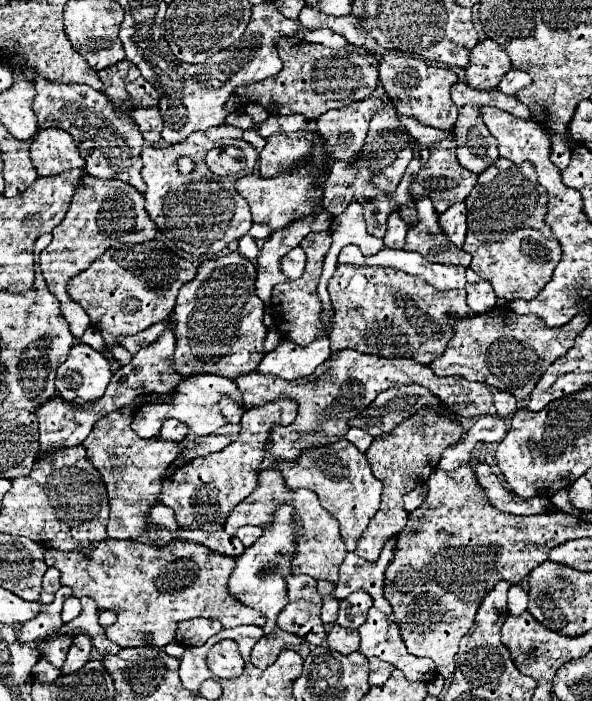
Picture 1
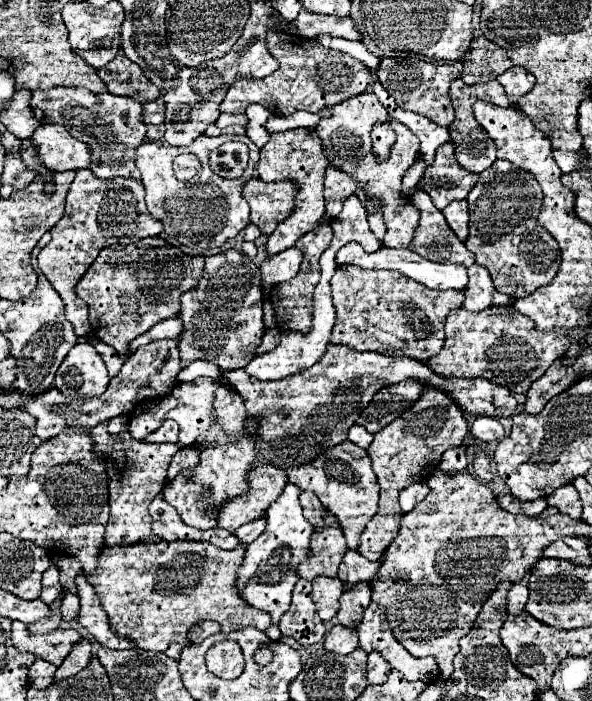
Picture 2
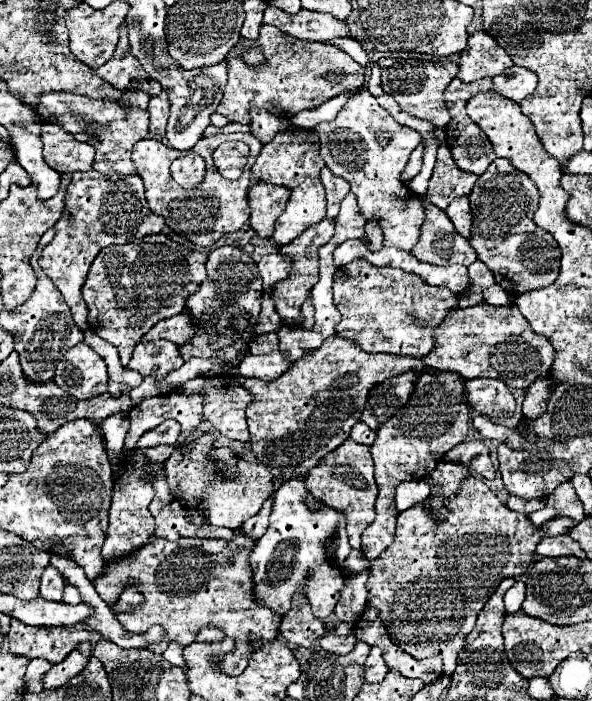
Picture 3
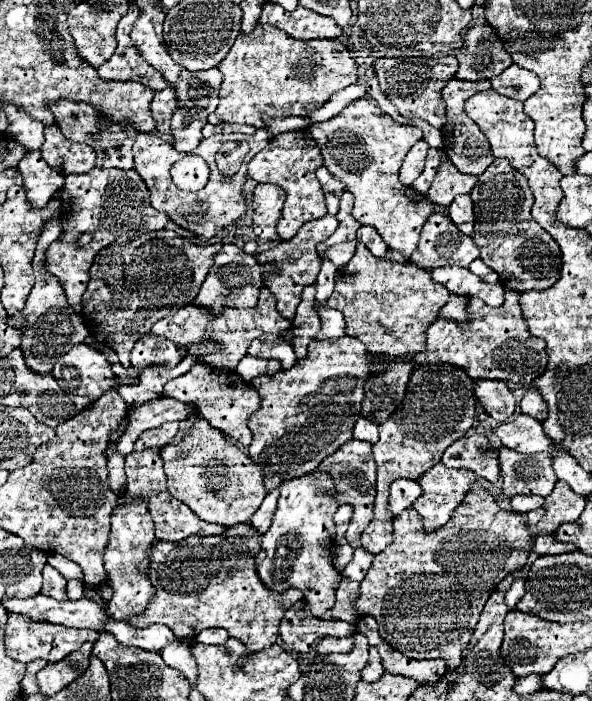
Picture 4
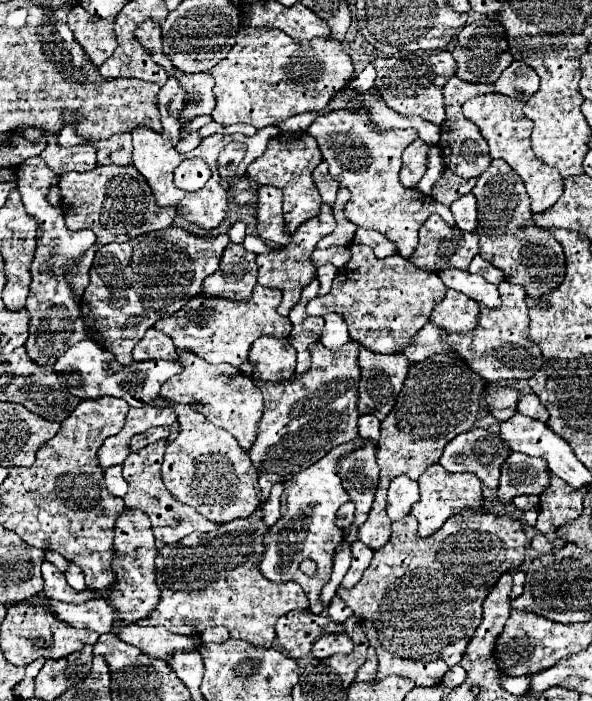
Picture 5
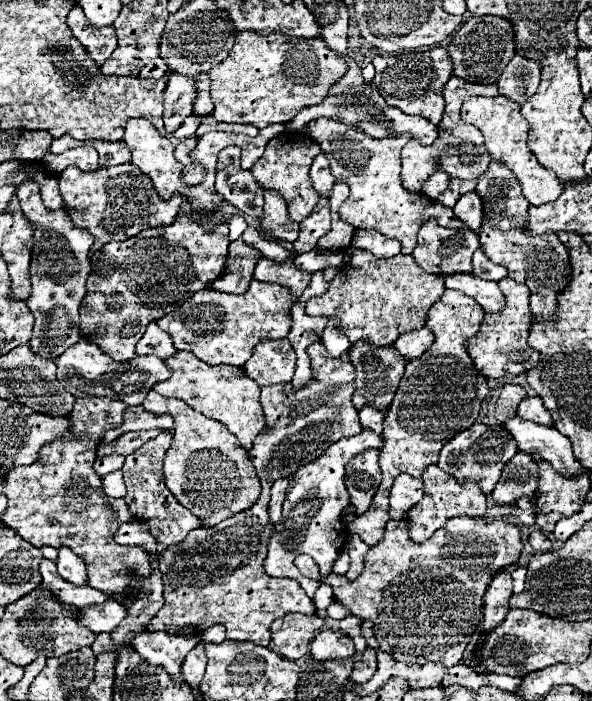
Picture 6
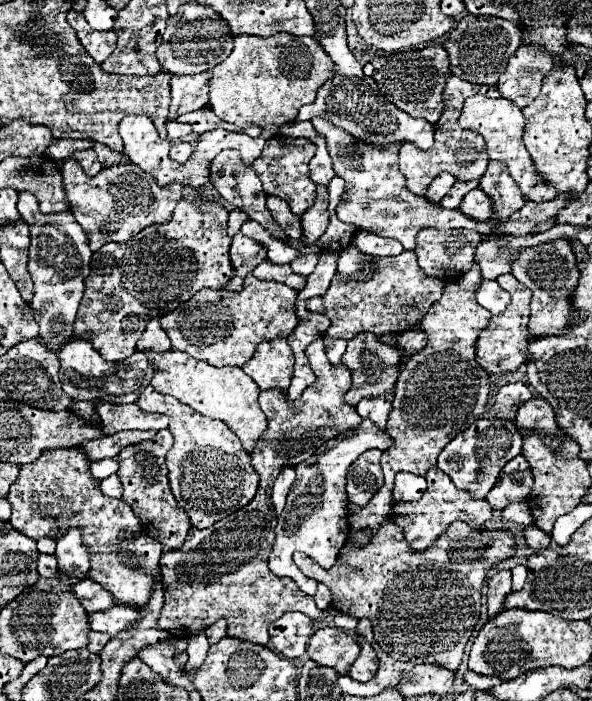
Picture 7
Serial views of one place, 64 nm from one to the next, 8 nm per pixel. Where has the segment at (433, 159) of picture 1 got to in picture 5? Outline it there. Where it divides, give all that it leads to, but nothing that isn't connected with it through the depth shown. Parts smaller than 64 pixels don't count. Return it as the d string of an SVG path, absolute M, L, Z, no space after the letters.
M446 168L440 176L440 180L434 184L432 188L432 198L436 202L442 202L446 206L450 206L454 200L458 200L460 196L468 194L476 184L476 178L460 178L458 174L452 174L450 168Z

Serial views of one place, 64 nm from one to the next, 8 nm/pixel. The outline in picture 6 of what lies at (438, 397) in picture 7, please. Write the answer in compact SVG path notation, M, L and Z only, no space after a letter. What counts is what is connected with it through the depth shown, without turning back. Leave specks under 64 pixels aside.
M446 290L444 296L430 308L426 324L434 332L436 340L432 348L426 350L418 360L408 362L404 378L400 380L400 388L390 404L388 416L384 418L384 444L380 448L382 484L368 512L354 516L348 524L348 530L358 534L368 546L376 546L382 540L386 522L390 520L388 494L392 480L402 472L420 478L426 466L438 462L442 446L476 422L480 404L488 394L488 384L486 378L474 368L464 344L480 330L482 320L482 306L456 290Z

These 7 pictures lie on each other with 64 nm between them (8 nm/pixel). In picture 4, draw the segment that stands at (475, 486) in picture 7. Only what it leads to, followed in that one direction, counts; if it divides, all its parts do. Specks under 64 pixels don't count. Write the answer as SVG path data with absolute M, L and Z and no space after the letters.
M472 434L456 440L442 456L442 462L452 468L466 468L474 474L496 482L500 478L498 458L490 440L484 434Z

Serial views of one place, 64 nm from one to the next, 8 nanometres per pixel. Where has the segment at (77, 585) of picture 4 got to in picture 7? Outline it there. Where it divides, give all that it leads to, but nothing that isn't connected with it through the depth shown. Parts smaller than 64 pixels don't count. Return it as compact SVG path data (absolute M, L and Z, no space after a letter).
M72 528L66 532L64 538L58 540L56 546L56 558L58 558L58 570L64 572L66 576L74 578L86 578L88 568L90 568L90 558L88 558L88 548L80 542L80 530Z

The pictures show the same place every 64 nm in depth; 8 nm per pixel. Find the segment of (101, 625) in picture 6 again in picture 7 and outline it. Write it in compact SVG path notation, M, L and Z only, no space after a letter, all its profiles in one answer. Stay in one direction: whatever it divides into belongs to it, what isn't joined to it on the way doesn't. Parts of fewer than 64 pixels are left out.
M114 604L112 608L108 608L104 612L88 614L88 624L90 624L90 630L98 630L98 632L116 636L120 632L120 628L132 626L138 618L140 618L140 614L134 608Z

